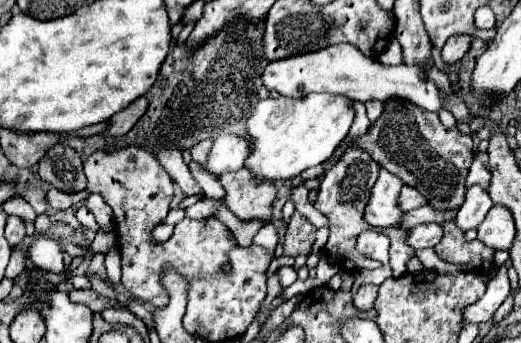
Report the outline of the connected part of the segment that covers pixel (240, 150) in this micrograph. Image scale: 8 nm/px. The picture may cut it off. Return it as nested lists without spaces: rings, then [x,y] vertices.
[[[222,134],[214,140],[212,150],[208,152],[206,162],[202,164],[202,170],[214,176],[220,176],[222,172],[240,170],[242,162],[246,160],[246,152],[250,152],[250,144],[246,144],[244,138]]]

